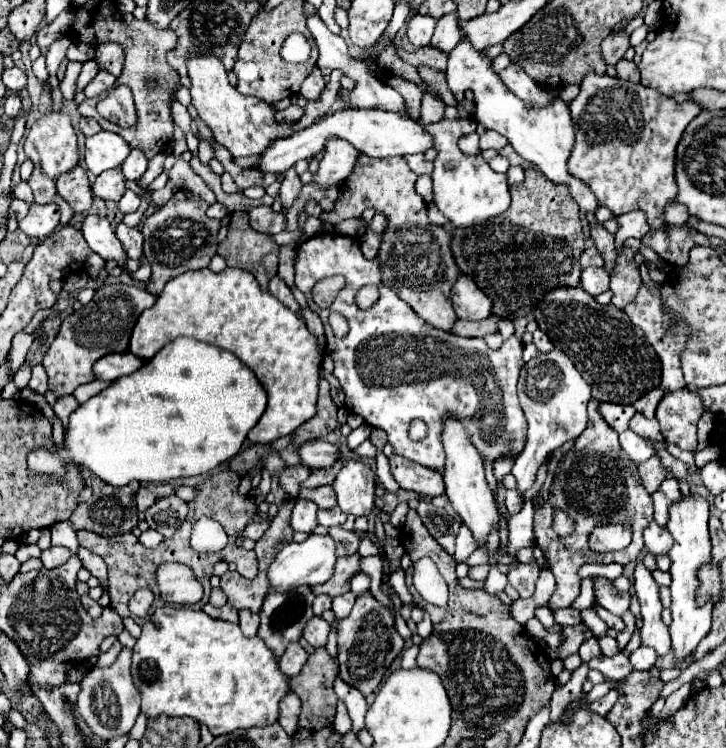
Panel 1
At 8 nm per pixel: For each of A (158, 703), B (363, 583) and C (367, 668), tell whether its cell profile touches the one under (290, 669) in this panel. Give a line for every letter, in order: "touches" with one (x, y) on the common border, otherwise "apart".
A: touches (281, 669)
B: apart
C: apart

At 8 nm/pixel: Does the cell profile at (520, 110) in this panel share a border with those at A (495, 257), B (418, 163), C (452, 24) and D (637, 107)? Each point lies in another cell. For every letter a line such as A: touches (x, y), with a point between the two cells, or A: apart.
A: touches (556, 183)
B: apart
C: touches (456, 45)
D: touches (570, 155)

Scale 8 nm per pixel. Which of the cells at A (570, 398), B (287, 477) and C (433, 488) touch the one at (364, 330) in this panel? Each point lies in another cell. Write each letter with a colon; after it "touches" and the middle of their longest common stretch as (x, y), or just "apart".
A: touches (521, 409)
B: apart
C: touches (414, 461)

